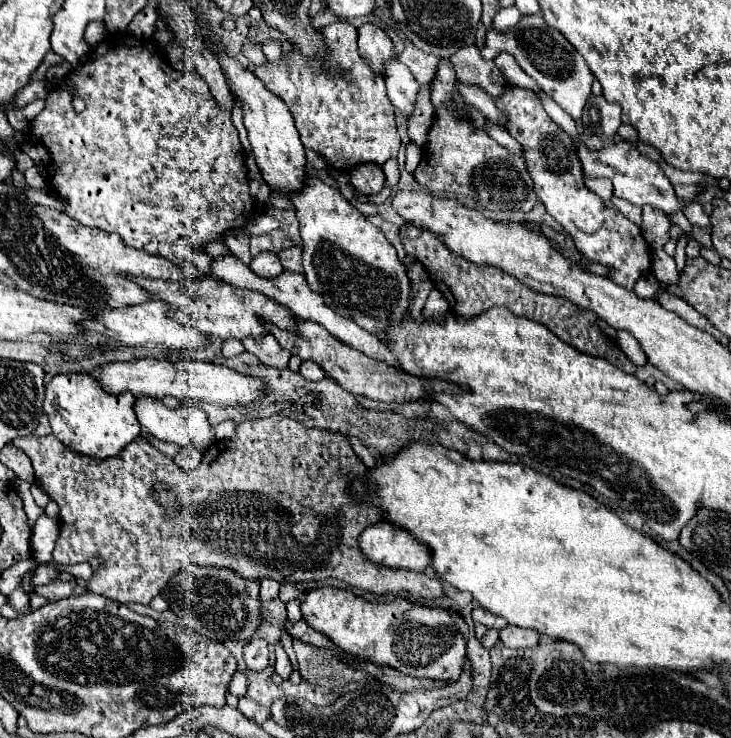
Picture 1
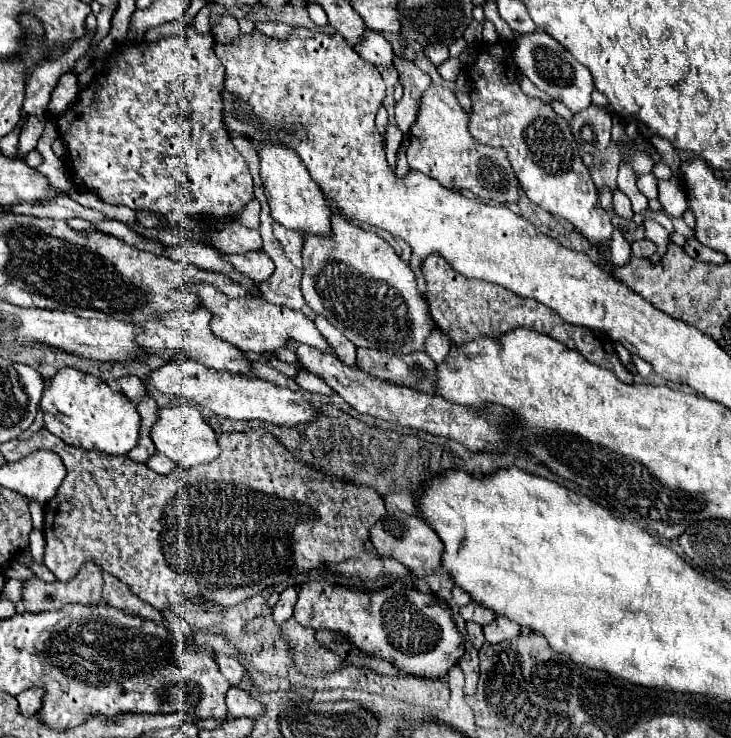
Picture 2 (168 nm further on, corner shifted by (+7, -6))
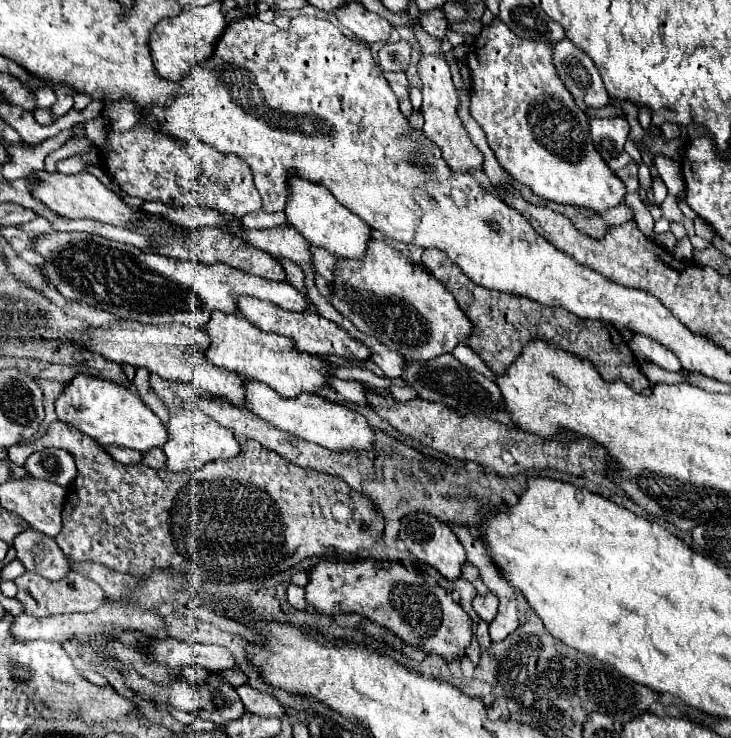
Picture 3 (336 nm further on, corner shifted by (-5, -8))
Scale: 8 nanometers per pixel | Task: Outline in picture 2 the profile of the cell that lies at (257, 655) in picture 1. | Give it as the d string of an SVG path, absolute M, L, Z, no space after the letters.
M218 656L218 664L220 664L220 672L224 674L224 678L232 684L238 686L242 682L242 678L246 676L246 668L238 658L228 658L228 656Z

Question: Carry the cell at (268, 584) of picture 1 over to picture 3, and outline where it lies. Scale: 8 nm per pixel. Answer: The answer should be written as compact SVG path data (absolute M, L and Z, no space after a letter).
M292 584L292 586L288 588L288 602L290 602L294 608L304 610L304 608L308 606L308 604L306 604L306 600L304 600L304 588L300 588L300 586Z

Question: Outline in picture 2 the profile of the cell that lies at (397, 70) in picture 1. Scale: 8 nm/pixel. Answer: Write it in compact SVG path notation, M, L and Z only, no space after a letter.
M368 30L364 36L364 42L360 44L360 48L354 48L364 60L372 62L374 66L382 66L388 68L392 66L394 60L394 52L390 42L386 40L386 36L382 32L376 30Z

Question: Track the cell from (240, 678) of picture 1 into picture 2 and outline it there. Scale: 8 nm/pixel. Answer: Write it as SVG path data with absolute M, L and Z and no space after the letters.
M230 688L226 694L226 704L228 704L228 714L230 716L248 716L248 718L256 718L262 712L262 704L256 702L254 698L248 696L248 692L240 690L240 688Z

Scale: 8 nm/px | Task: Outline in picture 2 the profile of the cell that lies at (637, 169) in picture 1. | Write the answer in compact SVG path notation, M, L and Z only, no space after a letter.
M654 174L638 176L638 178L636 178L636 186L638 186L638 190L640 190L648 200L658 198L658 180L656 180Z

